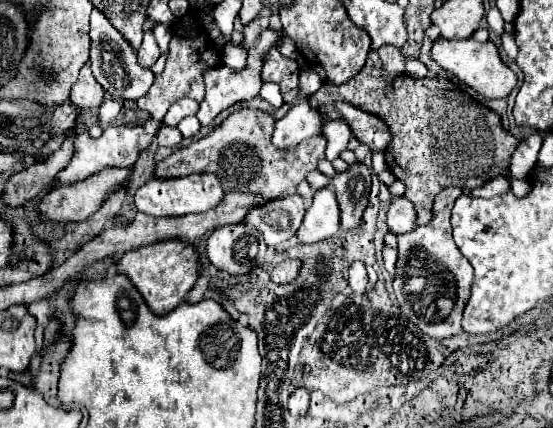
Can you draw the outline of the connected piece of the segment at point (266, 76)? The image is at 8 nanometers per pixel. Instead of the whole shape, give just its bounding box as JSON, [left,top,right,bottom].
[262,47,298,105]

